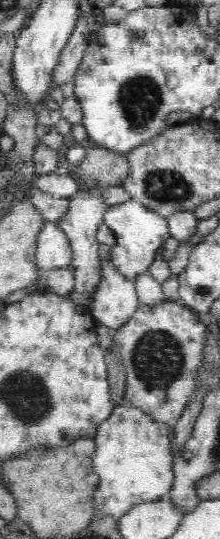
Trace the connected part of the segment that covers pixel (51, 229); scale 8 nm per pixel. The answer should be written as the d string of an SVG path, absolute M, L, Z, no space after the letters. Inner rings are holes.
M44 221L37 235L36 249L33 253L35 265L39 270L67 268L73 261L73 250L67 234L55 223Z

